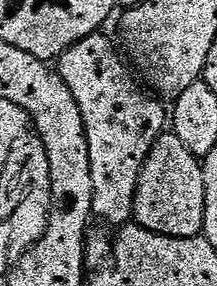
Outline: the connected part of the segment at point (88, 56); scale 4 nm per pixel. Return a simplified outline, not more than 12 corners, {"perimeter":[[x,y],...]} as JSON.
{"perimeter":[[99,32],[56,69],[84,120],[93,217],[133,219],[168,110]]}

